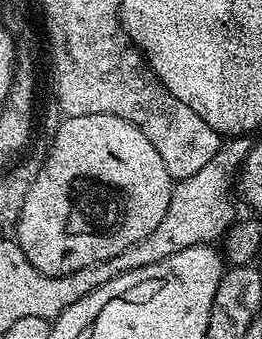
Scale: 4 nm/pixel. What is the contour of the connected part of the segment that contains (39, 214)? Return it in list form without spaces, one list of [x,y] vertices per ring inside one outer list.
[[[92,113],[84,117],[66,117],[61,121],[63,123],[59,125],[58,132],[55,133],[54,140],[50,143],[50,152],[45,153],[42,160],[40,175],[35,178],[24,197],[24,205],[20,209],[16,224],[18,248],[24,253],[24,257],[28,257],[31,265],[45,275],[76,273],[80,269],[84,269],[84,265],[92,265],[96,261],[108,261],[112,257],[116,257],[116,253],[124,253],[124,249],[128,249],[128,245],[136,245],[136,241],[144,241],[144,237],[148,237],[148,233],[152,233],[152,229],[156,229],[156,225],[160,225],[164,213],[168,213],[168,201],[172,186],[168,169],[164,169],[164,161],[161,159],[160,153],[156,153],[152,141],[148,141],[148,137],[144,137],[144,133],[140,133],[140,129],[136,129],[136,125],[124,121],[124,117]]]

